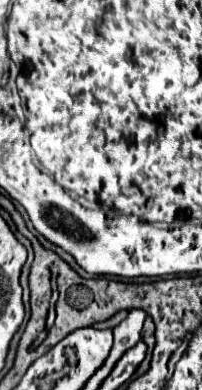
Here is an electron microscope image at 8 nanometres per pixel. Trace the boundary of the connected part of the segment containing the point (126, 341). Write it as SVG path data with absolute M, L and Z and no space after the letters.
M132 309L128 313L128 317L114 327L114 347L110 351L110 357L106 359L110 365L116 363L116 359L120 359L132 345L136 345L142 339L142 325L144 325L146 313L140 309Z

